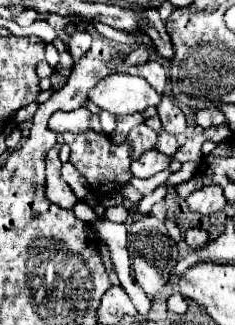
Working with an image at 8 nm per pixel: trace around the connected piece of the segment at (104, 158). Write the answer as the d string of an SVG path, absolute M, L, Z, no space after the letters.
M141 124L137 128L133 128L127 136L127 140L123 144L115 144L107 134L91 134L91 132L83 132L83 134L63 134L65 142L71 146L71 156L69 162L85 176L85 180L89 182L89 188L101 192L101 188L121 188L125 186L133 174L131 174L131 162L141 156L143 152L155 148L157 142L157 134L155 130L151 130L149 126Z

